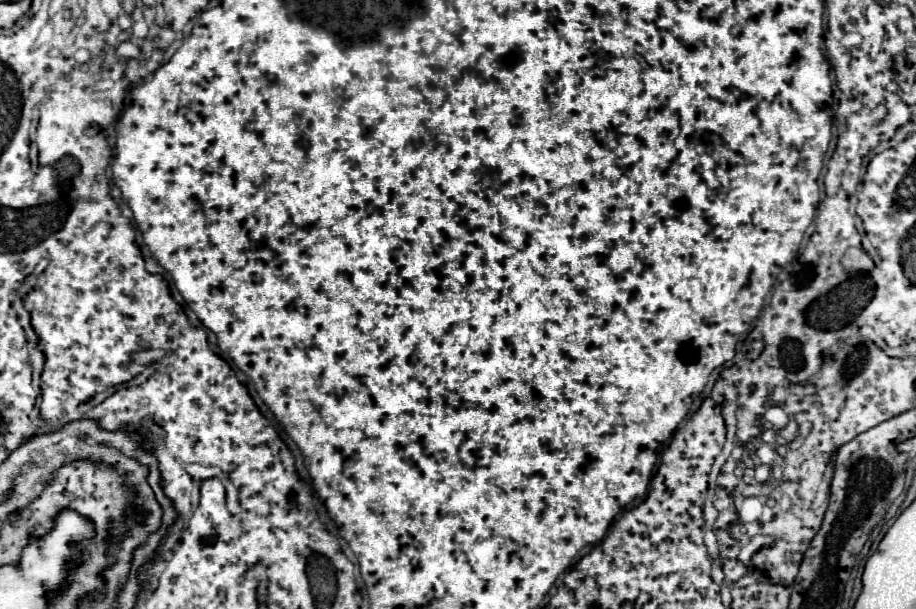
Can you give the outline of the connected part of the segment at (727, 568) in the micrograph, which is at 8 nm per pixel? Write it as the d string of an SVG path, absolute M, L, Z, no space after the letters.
M731 556L723 563L723 571L725 573L725 581L731 583L742 577L745 572L745 567L735 558L735 556Z

